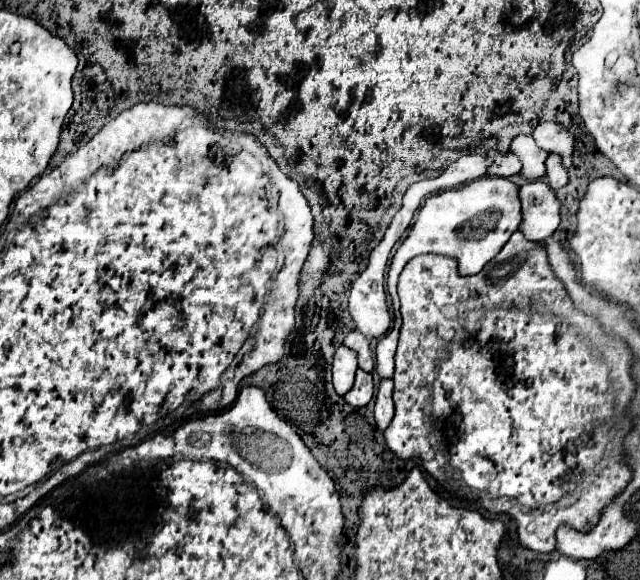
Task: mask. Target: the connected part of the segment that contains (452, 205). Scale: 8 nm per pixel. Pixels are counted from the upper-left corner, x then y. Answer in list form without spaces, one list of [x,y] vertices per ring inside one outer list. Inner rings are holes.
[[[481,177],[457,189],[447,189],[443,193],[431,195],[423,203],[413,227],[407,233],[407,239],[397,249],[389,267],[389,275],[387,275],[387,291],[391,295],[395,319],[393,319],[391,331],[379,339],[377,349],[375,349],[375,369],[381,379],[393,377],[393,367],[395,367],[393,357],[395,357],[397,337],[399,337],[399,327],[401,327],[397,284],[399,273],[407,265],[407,261],[421,253],[441,253],[441,255],[455,257],[459,261],[461,275],[475,275],[483,269],[487,261],[491,261],[501,251],[501,247],[507,243],[511,233],[519,229],[519,225],[521,225],[519,185],[503,177]]]

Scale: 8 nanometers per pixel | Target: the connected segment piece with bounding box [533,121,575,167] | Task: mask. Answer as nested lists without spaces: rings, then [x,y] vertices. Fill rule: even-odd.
[[[553,121],[551,123],[541,123],[533,131],[533,139],[535,139],[537,147],[541,147],[541,149],[545,149],[549,153],[561,155],[563,157],[563,165],[565,167],[571,167],[575,137],[563,125],[553,123]]]

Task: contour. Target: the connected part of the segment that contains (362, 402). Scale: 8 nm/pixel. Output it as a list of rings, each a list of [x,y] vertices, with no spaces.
[[[357,371],[357,377],[355,377],[355,385],[353,389],[345,395],[345,401],[353,407],[353,409],[361,409],[365,407],[373,397],[373,379],[369,373],[365,371]]]

